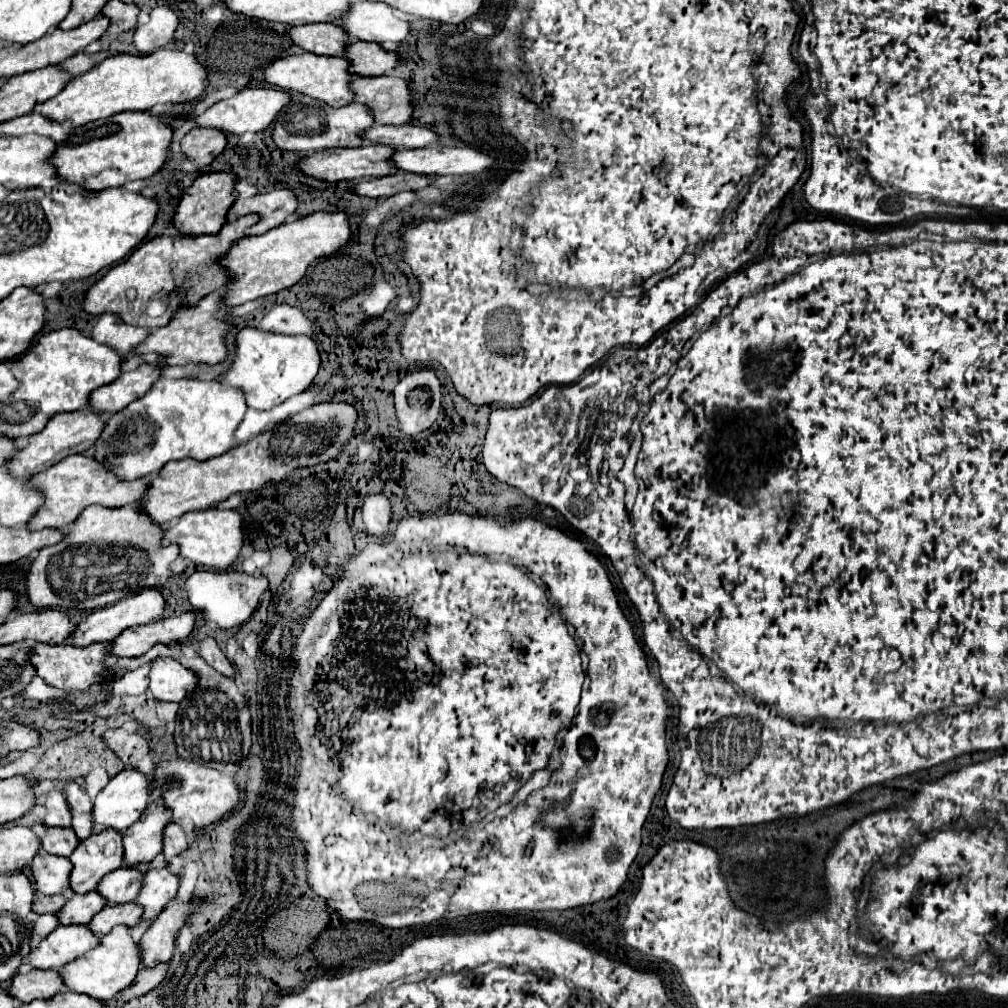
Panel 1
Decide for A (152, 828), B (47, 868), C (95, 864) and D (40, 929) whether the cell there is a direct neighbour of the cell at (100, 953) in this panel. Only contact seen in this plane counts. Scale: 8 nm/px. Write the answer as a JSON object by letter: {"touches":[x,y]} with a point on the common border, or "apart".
{"A":"apart","B":"apart","C":"apart","D":"apart"}

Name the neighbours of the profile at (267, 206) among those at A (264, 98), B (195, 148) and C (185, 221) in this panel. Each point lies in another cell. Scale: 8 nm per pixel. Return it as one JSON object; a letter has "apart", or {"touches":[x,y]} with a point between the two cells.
{"A":"apart","B":"apart","C":{"touches":[229,208]}}

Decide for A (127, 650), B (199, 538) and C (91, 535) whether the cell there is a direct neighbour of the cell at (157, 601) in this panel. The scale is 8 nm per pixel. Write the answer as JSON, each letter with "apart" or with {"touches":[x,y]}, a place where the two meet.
{"A":{"touches":[136,625]},"B":"apart","C":{"touches":[126,597]}}

